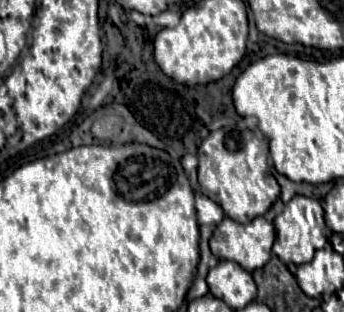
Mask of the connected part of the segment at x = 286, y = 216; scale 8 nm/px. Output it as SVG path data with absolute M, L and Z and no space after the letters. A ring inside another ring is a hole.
M295 196L286 203L284 211L274 219L274 227L276 227L276 241L272 251L286 265L308 263L314 257L314 253L324 248L328 242L328 237L323 233L323 230L326 230L324 210L319 201L306 196Z

